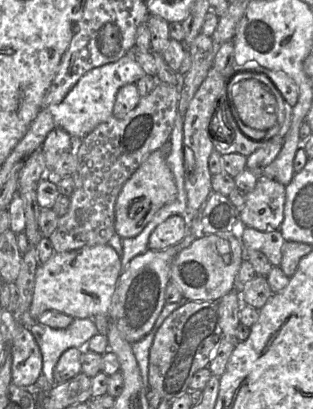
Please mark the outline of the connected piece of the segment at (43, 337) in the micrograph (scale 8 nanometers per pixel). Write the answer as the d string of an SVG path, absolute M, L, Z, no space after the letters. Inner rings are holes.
M74 318L64 329L51 328L43 323L35 323L27 328L33 334L42 355L42 374L49 383L49 389L55 386L54 368L64 351L69 348L87 348L87 342L98 333L95 324L89 319Z

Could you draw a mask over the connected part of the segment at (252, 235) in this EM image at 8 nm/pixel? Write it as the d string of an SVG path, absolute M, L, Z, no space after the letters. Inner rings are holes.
M239 226L238 236L245 250L260 251L273 266L280 267L282 247L285 240L279 229L275 231L258 231L254 228Z

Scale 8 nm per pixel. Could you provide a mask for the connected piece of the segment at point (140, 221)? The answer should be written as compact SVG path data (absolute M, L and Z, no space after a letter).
M160 149L150 153L124 183L115 203L115 231L123 238L138 235L156 212L175 200L177 188L166 158Z

